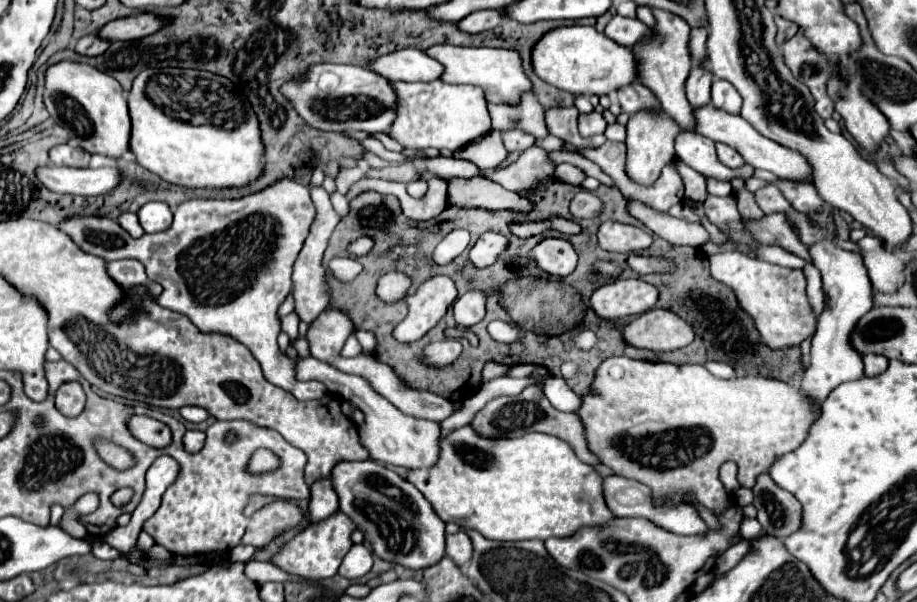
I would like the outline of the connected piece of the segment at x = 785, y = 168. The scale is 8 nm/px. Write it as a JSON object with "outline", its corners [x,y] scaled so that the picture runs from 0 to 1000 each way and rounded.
{"outline":[[[771,173],[771,176],[758,179],[756,193],[758,193],[756,216],[760,223],[767,223],[767,226],[775,229],[778,236],[793,236],[795,243],[799,243],[802,249],[806,249],[806,256],[810,256],[812,269],[819,272],[821,279],[839,282],[847,296],[856,296],[856,299],[867,299],[867,302],[884,299],[884,279],[880,276],[880,266],[876,259],[871,259],[871,252],[858,249],[856,243],[850,243],[847,236],[834,229],[812,196],[806,196],[806,189],[795,189],[791,183],[780,179],[778,173]]]}

